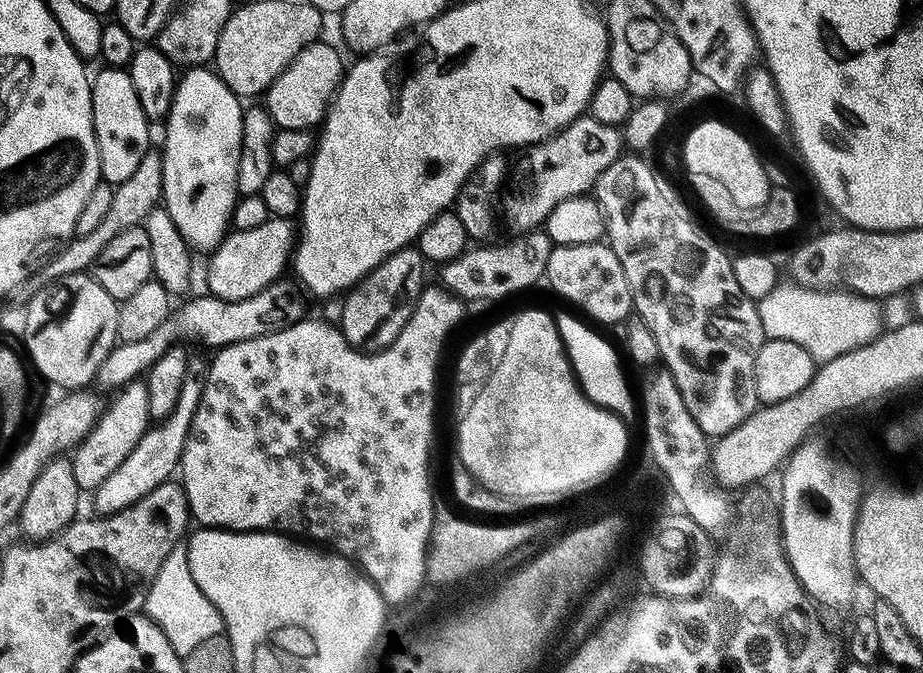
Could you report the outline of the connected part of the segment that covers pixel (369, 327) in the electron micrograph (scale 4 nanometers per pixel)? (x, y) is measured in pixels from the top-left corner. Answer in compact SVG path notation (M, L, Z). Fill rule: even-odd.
M409 246L388 256L370 274L366 274L356 285L343 297L344 309L340 312L338 327L344 333L344 337L353 346L363 346L368 350L387 348L389 344L398 338L401 325L388 324L388 319L396 312L400 299L408 292L412 284L412 275L422 265L422 257L419 247Z

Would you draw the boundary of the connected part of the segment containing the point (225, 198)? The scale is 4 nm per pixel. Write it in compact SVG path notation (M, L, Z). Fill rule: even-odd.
M192 66L176 82L176 93L166 117L164 148L162 147L162 207L174 218L174 226L188 243L189 249L208 248L214 250L220 245L232 224L232 212L236 209L238 193L238 162L242 150L242 124L244 108L241 97L236 96L222 82L222 78L208 66Z

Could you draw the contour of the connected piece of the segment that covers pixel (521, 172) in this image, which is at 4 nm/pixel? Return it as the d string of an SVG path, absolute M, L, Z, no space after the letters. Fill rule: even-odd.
M591 114L579 116L540 144L525 147L519 153L516 169L510 172L509 222L520 228L516 230L539 229L559 203L585 195L606 166L619 160L624 151L623 131L617 125L598 122Z

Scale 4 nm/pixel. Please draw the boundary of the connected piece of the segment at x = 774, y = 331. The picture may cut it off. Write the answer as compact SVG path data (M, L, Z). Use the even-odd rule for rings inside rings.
M786 280L757 301L765 339L784 339L798 344L813 360L823 362L864 347L881 331L880 308L873 297L847 290L804 288Z

